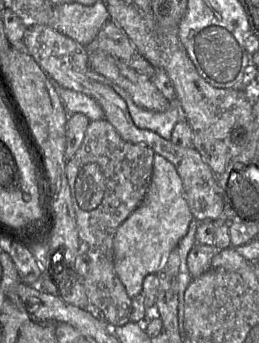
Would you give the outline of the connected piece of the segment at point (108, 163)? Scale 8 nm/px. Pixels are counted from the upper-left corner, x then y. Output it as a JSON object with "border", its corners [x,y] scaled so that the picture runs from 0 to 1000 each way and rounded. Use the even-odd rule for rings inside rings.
{"border":[[[409,347],[347,353],[324,408],[286,452],[255,472],[255,513],[270,545],[293,624],[301,688],[340,720],[347,752],[320,831],[359,901],[382,913],[425,953],[475,950],[502,936],[510,875],[440,784],[436,700],[456,662],[544,595],[583,531],[598,443],[556,420],[514,420],[467,402],[448,376]]]}

